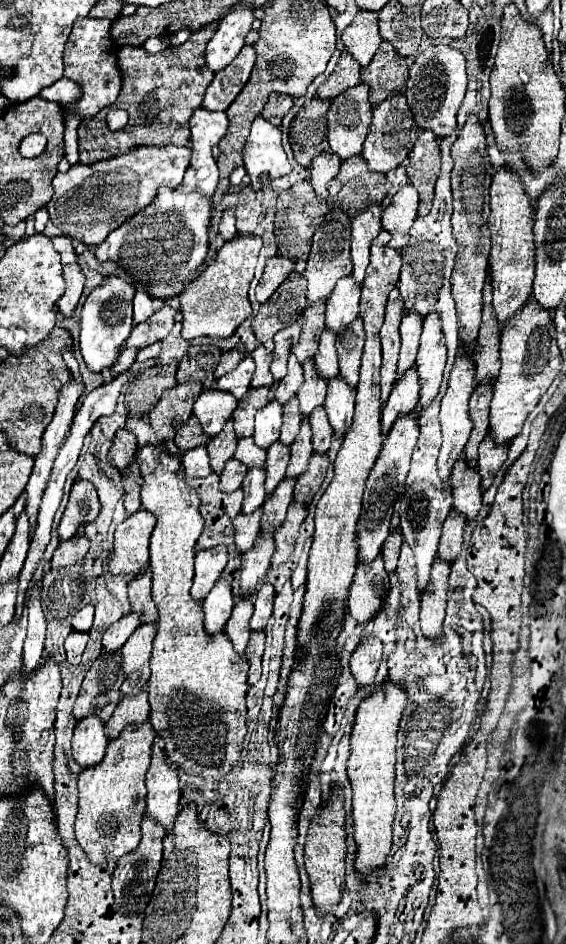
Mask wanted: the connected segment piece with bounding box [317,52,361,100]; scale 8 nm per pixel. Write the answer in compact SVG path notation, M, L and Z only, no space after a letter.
M343 52L341 58L339 58L339 62L337 62L337 66L335 66L335 70L333 70L333 74L319 86L317 96L331 100L337 94L345 92L347 88L357 86L361 82L359 80L359 70L361 70L359 62L351 54Z

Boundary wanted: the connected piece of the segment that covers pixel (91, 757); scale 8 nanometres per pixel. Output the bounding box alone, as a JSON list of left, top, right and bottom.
[73,714,109,768]

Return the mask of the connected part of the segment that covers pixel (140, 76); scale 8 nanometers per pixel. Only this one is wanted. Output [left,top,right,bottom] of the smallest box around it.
[79,22,217,164]

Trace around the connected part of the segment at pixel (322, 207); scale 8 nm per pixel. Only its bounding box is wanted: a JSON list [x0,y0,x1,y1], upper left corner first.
[275,180,327,260]

